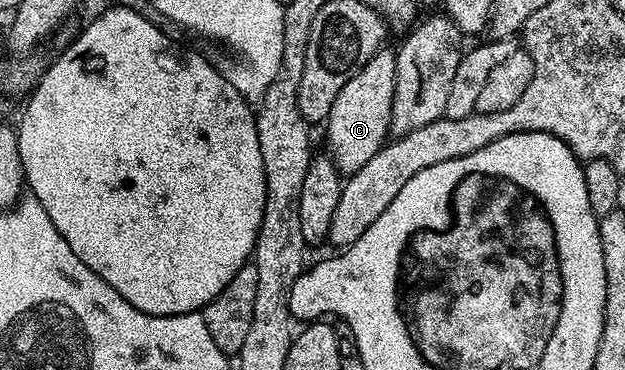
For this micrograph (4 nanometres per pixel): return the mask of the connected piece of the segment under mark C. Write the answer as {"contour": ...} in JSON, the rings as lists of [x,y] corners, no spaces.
{"contour":[[[381,48],[377,54],[370,56],[370,60],[366,60],[361,70],[346,80],[346,84],[342,84],[342,92],[334,96],[334,104],[326,119],[326,153],[341,175],[358,172],[358,168],[367,164],[370,156],[377,154],[385,142],[389,141],[395,75],[395,53],[391,49],[388,51],[388,48]]]}

